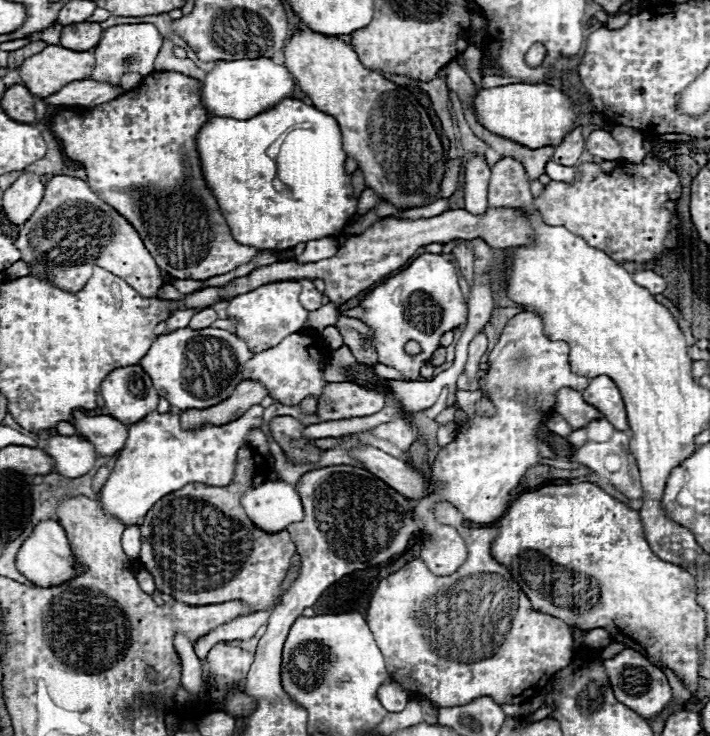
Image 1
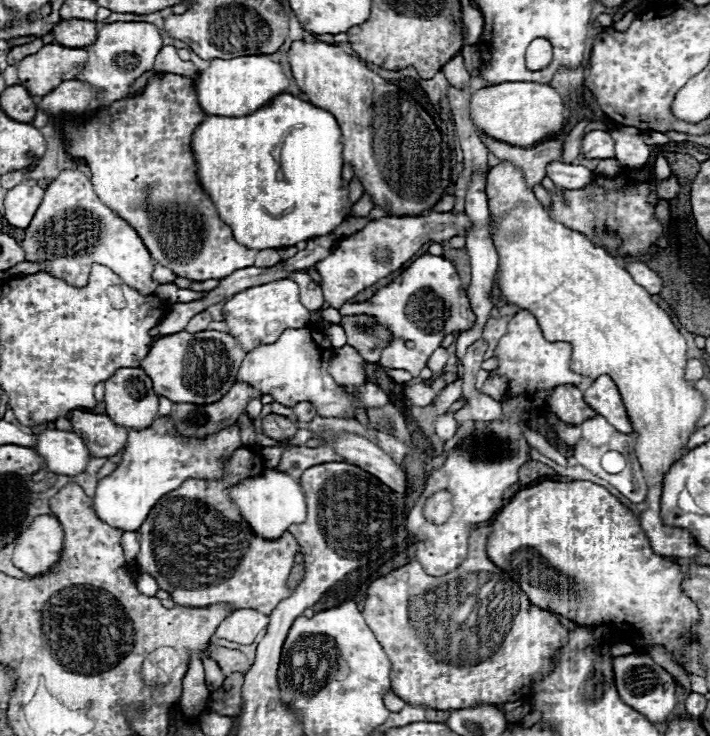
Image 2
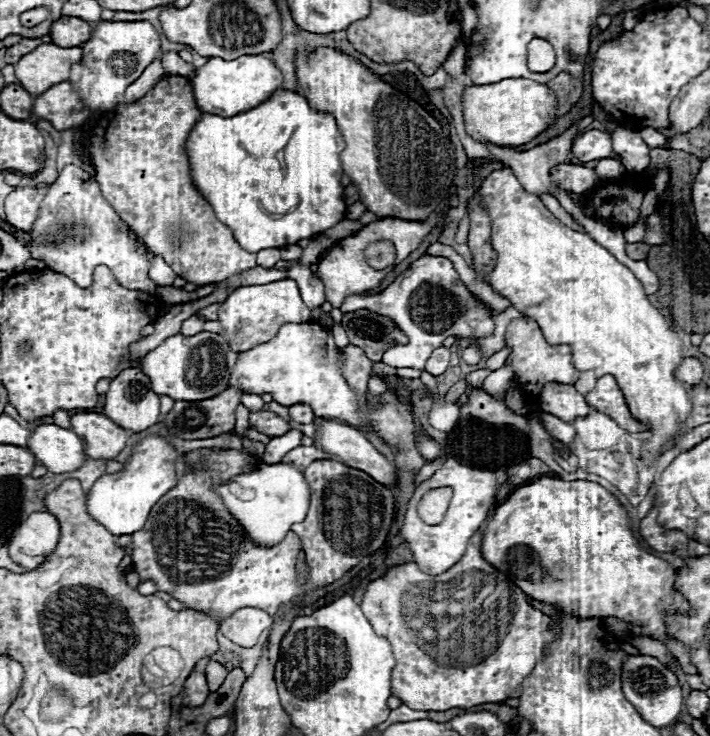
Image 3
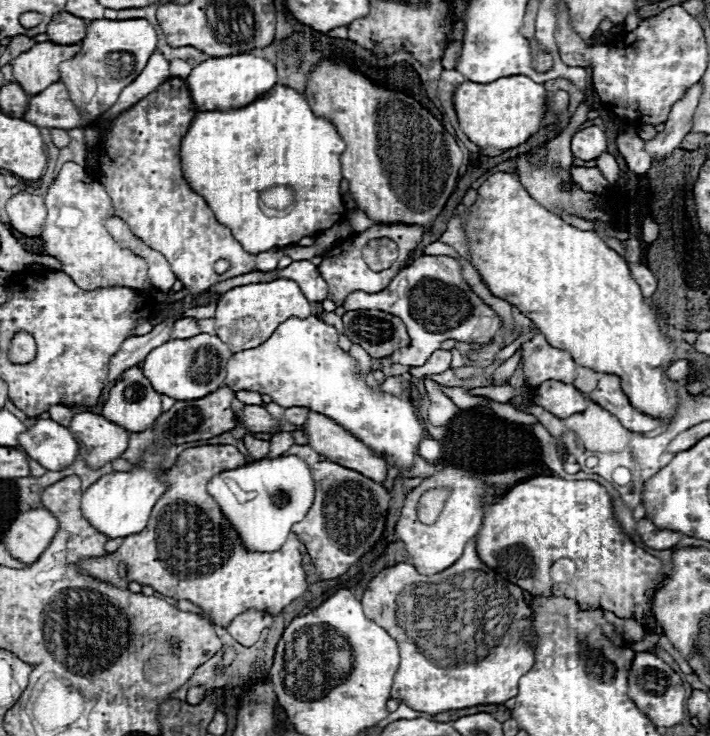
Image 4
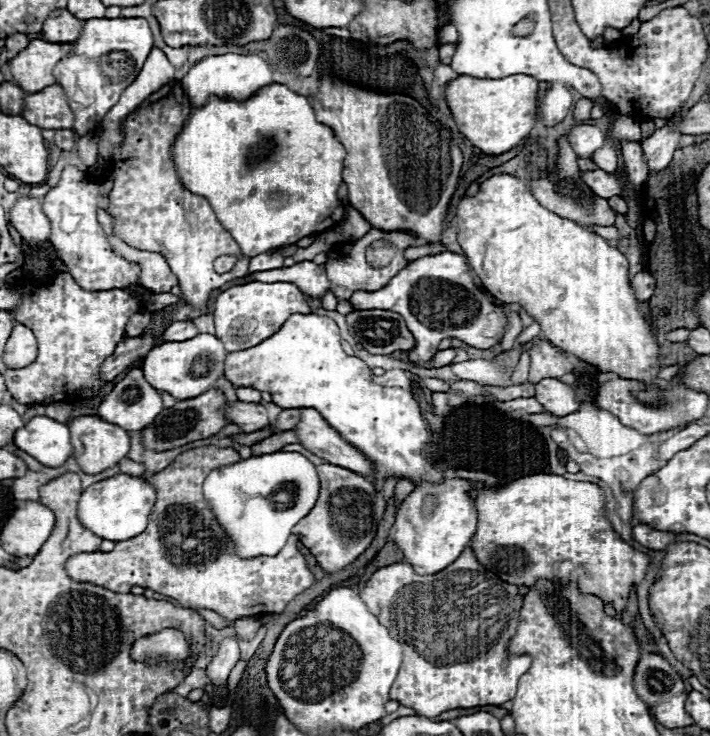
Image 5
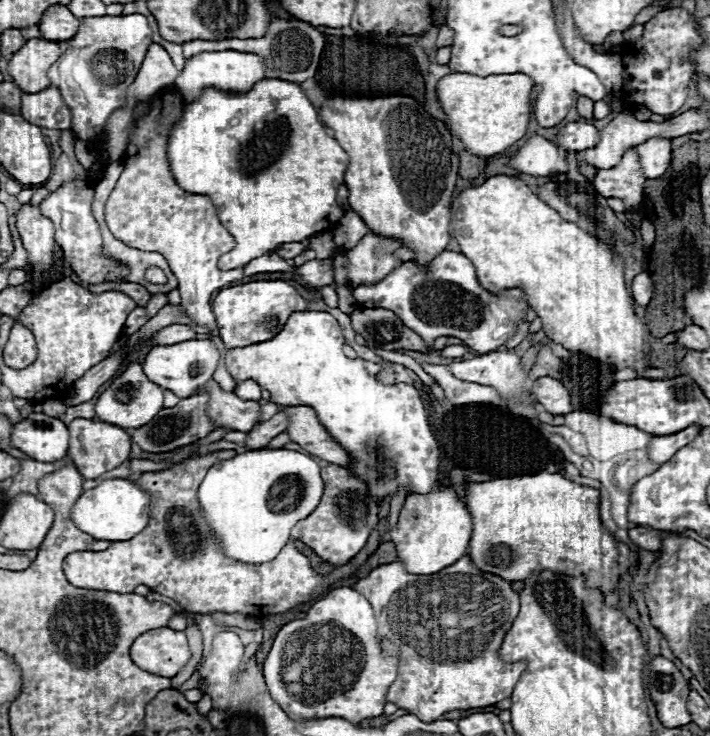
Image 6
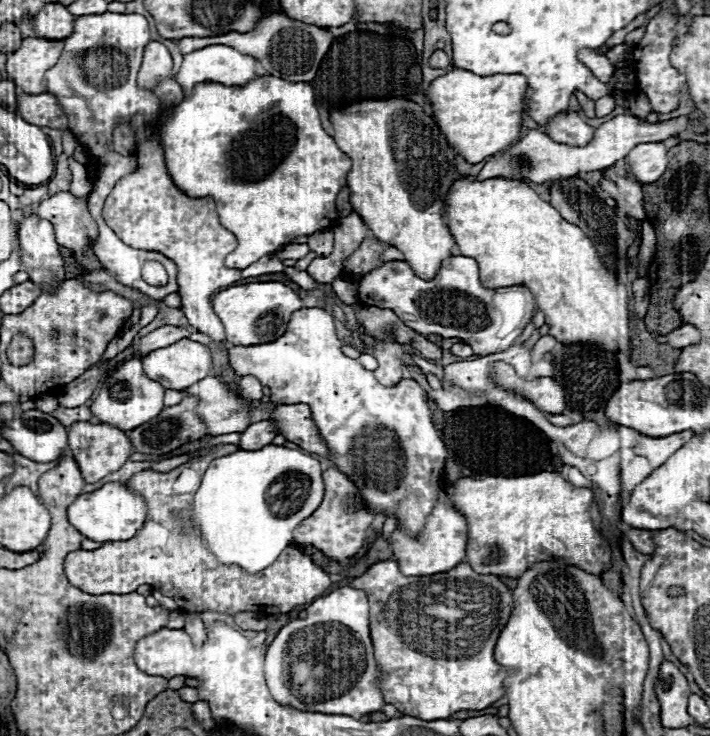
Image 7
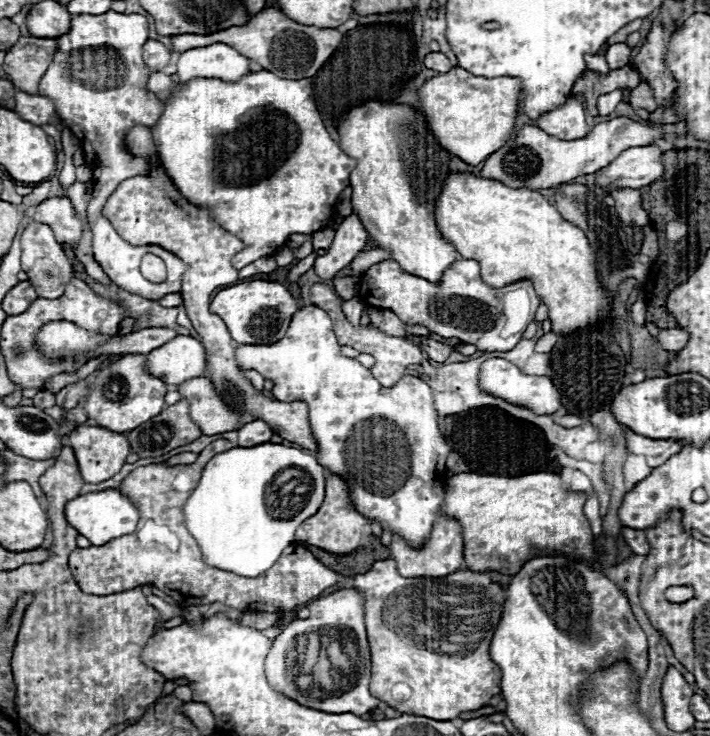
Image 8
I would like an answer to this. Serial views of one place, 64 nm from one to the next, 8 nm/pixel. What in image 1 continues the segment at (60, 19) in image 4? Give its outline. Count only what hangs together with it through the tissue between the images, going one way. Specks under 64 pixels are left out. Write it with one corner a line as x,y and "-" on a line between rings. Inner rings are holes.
78,22
64,26
60,46
78,52
88,52
100,44
100,38
102,38
102,28
98,22

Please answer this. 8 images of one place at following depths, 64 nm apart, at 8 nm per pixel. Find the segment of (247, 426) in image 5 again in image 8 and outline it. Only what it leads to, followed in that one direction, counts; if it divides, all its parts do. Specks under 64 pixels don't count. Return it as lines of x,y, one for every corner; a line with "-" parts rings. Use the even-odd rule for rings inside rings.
210,378
188,380
176,388
182,398
190,400
190,416
206,436
224,434
240,428
240,414
228,406

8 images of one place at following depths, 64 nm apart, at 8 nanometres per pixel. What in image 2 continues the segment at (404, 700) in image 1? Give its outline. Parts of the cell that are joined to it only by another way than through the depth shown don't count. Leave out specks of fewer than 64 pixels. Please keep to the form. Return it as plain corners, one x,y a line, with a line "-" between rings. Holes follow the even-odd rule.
388,690
388,692
384,694
384,704
386,704
386,708
388,708
390,712
400,712
400,710
406,706
406,702
404,702
400,696
396,696
392,690

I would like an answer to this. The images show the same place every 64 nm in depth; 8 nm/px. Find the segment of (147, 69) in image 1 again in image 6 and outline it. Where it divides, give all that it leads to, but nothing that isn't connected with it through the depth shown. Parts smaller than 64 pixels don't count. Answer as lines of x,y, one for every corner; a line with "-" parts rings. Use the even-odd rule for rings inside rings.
140,14
130,16
92,16
82,18
78,34
68,40
68,50
50,68
52,86
60,88
66,106
72,112
72,132
78,140
96,142
102,138
108,116
122,106
128,86
152,44
148,20

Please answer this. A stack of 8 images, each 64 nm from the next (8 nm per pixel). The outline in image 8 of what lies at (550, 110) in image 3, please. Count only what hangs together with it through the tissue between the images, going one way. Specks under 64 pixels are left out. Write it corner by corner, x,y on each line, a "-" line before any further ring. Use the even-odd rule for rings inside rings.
456,66
450,72
424,82
418,94
422,102
420,112
426,116
430,130
438,136
442,148
456,154
466,164
476,166
514,136
520,92
520,78
484,78

